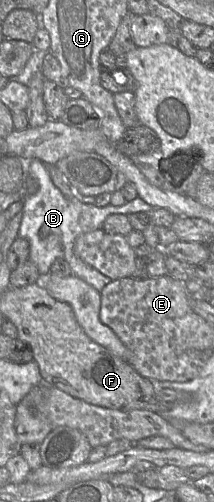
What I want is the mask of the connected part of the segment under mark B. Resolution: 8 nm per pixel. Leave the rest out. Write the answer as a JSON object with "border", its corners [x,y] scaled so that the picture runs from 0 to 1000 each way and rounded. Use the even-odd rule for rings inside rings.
{"border":[[[168,315],[121,323],[121,349],[168,357],[182,369],[164,386],[107,390],[103,438],[84,472],[136,482],[131,518],[168,528],[187,548],[215,548],[234,544],[234,532],[262,516],[299,516],[327,530],[332,548],[383,556],[453,580],[477,580],[519,556],[393,524],[346,506],[341,494],[355,474],[388,464],[467,456],[509,428],[607,428],[636,422],[696,424],[715,412],[650,390],[570,410],[528,410],[509,404],[491,412],[397,406],[355,392],[308,392],[248,367],[220,331]],[[388,420],[421,422],[430,428],[430,440],[416,448],[374,448],[369,444],[369,430]]]}

